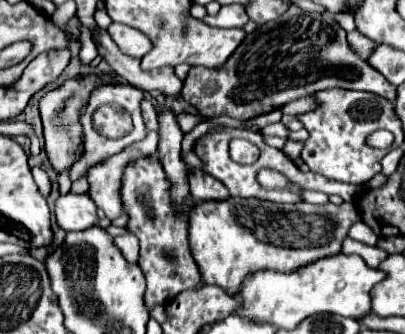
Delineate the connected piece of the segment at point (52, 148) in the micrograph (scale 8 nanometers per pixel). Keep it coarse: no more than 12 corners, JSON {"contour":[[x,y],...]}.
{"contour":[[108,74],[76,76],[40,98],[56,174],[84,156],[80,116]]}

